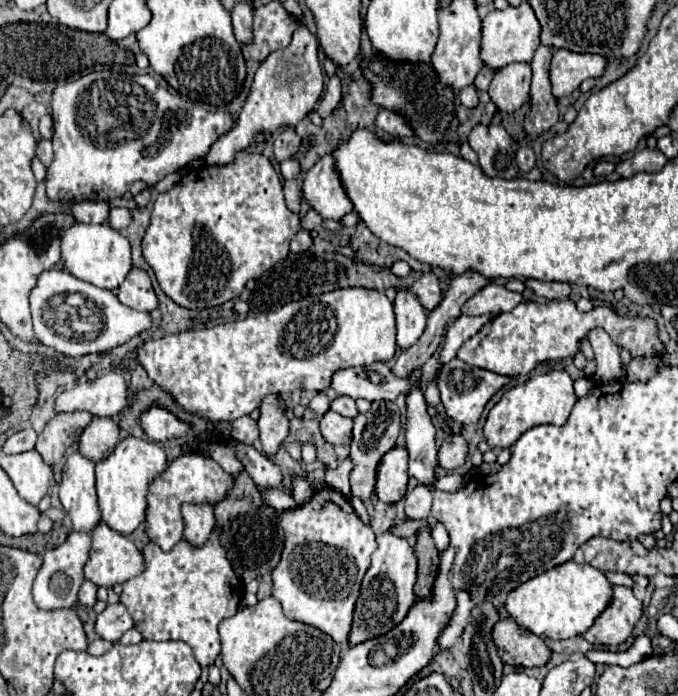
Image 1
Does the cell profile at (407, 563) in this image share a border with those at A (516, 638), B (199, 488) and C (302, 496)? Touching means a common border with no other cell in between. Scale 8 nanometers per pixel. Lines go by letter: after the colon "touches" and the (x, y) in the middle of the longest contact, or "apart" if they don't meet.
A: apart
B: apart
C: apart

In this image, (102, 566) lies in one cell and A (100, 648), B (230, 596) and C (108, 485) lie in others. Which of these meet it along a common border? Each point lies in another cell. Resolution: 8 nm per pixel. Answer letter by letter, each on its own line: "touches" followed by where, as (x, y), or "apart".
A: apart
B: touches (141, 572)
C: touches (113, 528)

